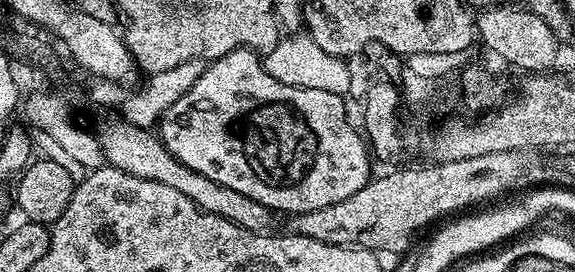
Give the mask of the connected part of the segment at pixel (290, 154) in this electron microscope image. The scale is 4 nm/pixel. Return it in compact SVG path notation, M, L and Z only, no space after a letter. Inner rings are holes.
M237 48L231 54L212 61L202 71L201 77L165 111L165 115L159 120L159 135L165 149L176 158L183 166L187 166L195 174L203 174L211 178L211 182L219 182L219 186L227 186L231 190L239 190L239 194L247 194L255 198L255 202L263 202L263 206L272 208L274 213L296 214L307 210L319 210L323 206L331 206L335 202L343 202L343 198L351 198L363 186L369 183L371 171L369 172L369 160L371 152L367 147L367 140L360 131L353 129L349 116L345 113L346 101L339 94L327 94L327 90L307 90L299 86L287 86L287 82L279 82L279 78L271 78L271 74L265 69L262 57L254 52L252 48Z

